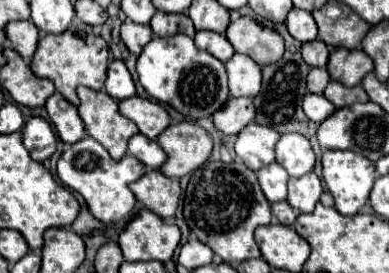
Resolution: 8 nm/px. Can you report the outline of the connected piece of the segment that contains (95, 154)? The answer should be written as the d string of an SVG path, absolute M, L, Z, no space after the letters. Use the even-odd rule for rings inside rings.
M85 137L79 143L67 147L57 163L57 177L61 179L61 183L81 193L91 215L101 223L115 223L133 211L137 199L131 193L129 183L137 181L143 175L145 175L145 165L141 161L129 155L125 155L121 161L113 161L107 149L101 143L97 143L93 137Z

